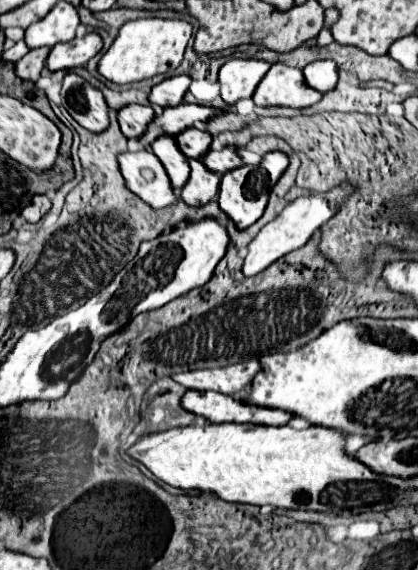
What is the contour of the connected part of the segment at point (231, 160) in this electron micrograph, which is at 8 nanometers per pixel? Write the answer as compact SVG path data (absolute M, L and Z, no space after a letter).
M222 147L222 149L210 149L204 157L202 163L206 163L208 171L214 171L216 175L224 175L232 169L236 169L238 165L242 165L242 159L238 157L234 147Z

